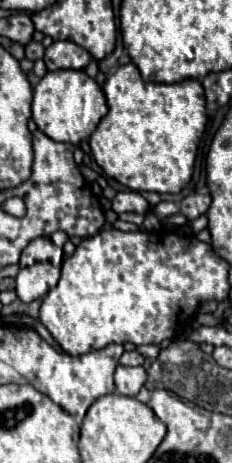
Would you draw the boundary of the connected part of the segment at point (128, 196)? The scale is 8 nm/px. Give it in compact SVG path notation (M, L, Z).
M125 189L121 193L115 195L113 199L113 211L115 213L125 213L125 211L133 211L133 213L145 213L149 207L147 199L143 195L139 195L137 191Z

